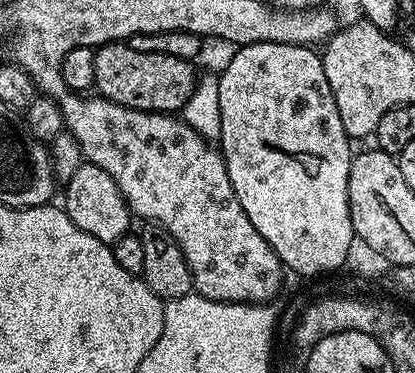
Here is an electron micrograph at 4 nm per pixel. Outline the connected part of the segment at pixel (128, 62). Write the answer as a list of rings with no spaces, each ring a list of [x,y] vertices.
[[[115,42],[103,44],[94,53],[96,58],[96,78],[94,88],[104,100],[111,100],[132,110],[145,112],[181,113],[182,107],[192,98],[194,87],[198,85],[199,73],[194,73],[195,65],[184,58],[172,58],[172,54],[156,54],[132,50],[129,43]]]

